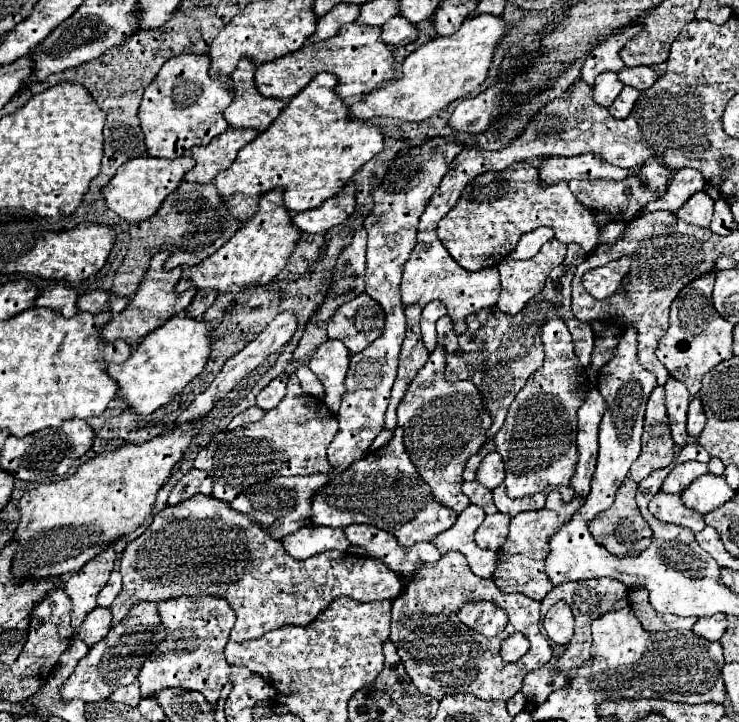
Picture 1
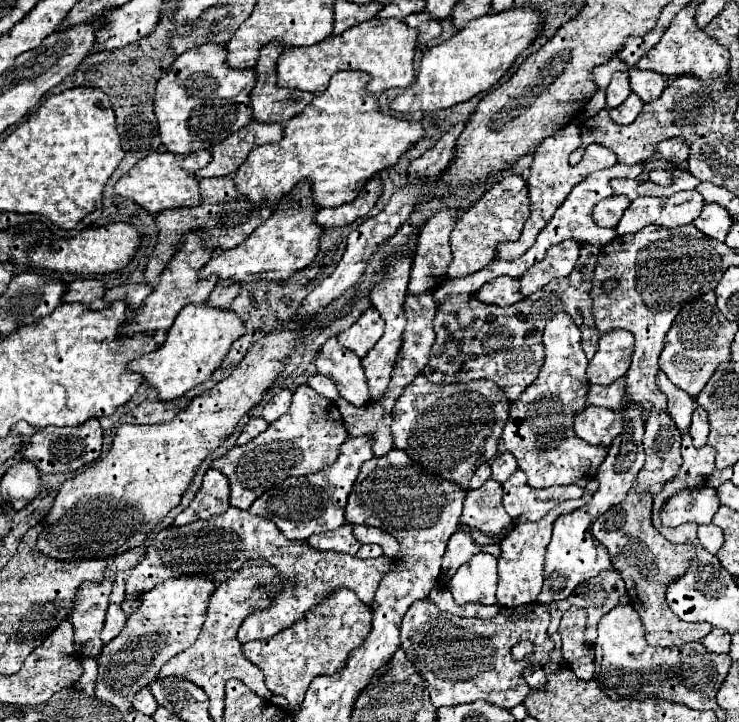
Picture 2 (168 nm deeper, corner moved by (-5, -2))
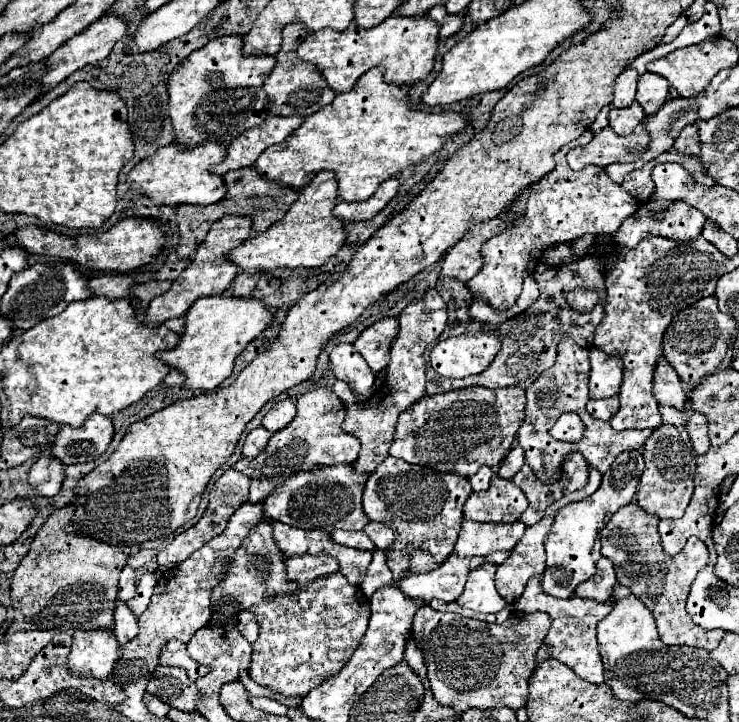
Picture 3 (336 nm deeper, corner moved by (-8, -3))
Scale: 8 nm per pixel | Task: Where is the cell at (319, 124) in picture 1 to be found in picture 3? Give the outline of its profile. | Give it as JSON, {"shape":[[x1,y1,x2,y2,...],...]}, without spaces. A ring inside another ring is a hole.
{"shape":[[383,68,367,70,345,94,303,120,281,144,269,146,255,162,257,174,267,182,277,182,287,188,303,188,313,174,329,170,337,178,337,196,345,202,367,200,375,194,381,182,399,174,401,170,423,162,445,140,461,132,467,118,457,112,425,114,411,108,407,94,399,86,383,82]]}

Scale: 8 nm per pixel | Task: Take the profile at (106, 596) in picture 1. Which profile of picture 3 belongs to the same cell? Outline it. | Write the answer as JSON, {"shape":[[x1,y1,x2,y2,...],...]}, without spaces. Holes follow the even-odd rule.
{"shape":[[125,566,121,572,121,578,119,578,119,600,127,602,133,596,135,596,135,572,133,572,133,568]]}

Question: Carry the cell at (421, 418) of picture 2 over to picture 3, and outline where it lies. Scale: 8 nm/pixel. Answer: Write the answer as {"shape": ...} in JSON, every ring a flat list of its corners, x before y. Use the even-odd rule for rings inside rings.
{"shape":[[471,386,433,396,425,394,401,412,389,452,411,464,471,478,481,466,497,466,505,458,519,428,523,408,525,392,521,388,487,390]]}

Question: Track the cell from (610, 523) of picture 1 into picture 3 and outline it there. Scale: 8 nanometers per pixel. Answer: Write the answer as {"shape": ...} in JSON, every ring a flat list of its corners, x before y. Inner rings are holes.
{"shape":[[627,504,619,508,609,524,601,530,601,554,609,558,615,566,619,584,627,586,635,598,639,598,653,614,659,638,669,646,695,646,703,650,713,650,723,638,723,630,705,630,689,620,685,612,685,600,695,576,709,562,707,546,699,538,689,538,685,548,671,556,665,554,661,546,661,536,657,532,659,518,637,504]]}

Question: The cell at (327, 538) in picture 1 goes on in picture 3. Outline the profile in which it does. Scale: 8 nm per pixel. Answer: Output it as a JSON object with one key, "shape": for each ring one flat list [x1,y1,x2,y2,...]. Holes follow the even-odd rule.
{"shape":[[337,530,331,534,331,540,341,546,357,548,357,550,373,550,375,544,365,536,365,532,347,532,347,530]]}

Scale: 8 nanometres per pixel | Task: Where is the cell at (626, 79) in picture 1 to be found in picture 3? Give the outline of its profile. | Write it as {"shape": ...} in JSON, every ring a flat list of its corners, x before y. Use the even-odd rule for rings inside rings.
{"shape":[[649,72,639,76,637,102,641,104,645,114,649,114,649,116,655,114,657,108,661,108,661,104,665,104,667,96,669,96,669,82,663,76,655,76]]}

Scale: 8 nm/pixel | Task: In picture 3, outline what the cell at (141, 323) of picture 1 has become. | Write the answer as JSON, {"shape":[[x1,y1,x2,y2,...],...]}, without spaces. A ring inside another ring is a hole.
{"shape":[[225,216,217,222,213,222,211,230,205,236,205,240,197,246,197,254,191,260,191,264,179,274,177,280,173,280,171,288,165,294,151,300,151,304,145,312,145,324,161,326,163,322,167,322,171,318,183,316,195,300,199,300,203,296,219,296,221,292,225,292,229,288,229,284,233,282,233,278,237,276,237,272,239,272,233,262,225,260,225,254,229,250,233,250,235,246,239,246,249,236,251,236,251,224,249,224,247,218]]}

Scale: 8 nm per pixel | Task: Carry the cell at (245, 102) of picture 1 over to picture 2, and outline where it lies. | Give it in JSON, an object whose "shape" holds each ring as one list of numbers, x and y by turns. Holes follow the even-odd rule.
{"shape":[[268,43,260,51,256,65,256,87,250,93,254,119,260,123,286,123,294,115,302,113,308,103,316,97,298,89,284,89,276,85,276,61,282,53,282,43]]}

